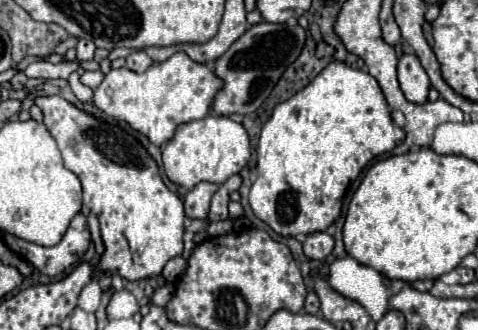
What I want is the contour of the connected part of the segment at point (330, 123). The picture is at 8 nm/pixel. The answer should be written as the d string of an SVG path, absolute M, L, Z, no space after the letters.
M334 61L318 73L310 85L288 101L274 107L272 117L264 123L258 141L258 179L250 189L250 207L272 231L282 237L310 235L326 231L342 213L342 195L352 177L374 159L374 151L392 151L404 139L404 131L392 121L384 93L378 81L346 63Z

